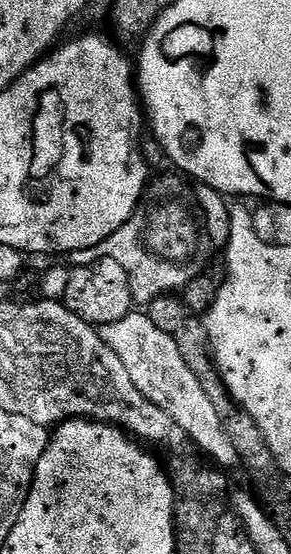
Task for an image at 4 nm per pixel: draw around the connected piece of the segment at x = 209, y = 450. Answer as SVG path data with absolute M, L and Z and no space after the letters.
M131 312L123 316L123 320L115 320L115 324L107 324L100 327L99 333L103 344L123 360L123 365L127 367L127 373L131 375L131 380L135 380L135 388L151 400L151 404L159 404L183 432L187 432L190 443L194 447L214 458L212 461L218 467L238 465L237 453L219 420L219 412L215 412L215 404L211 404L211 399L207 397L207 392L203 392L203 384L195 380L195 372L187 368L187 360L183 360L183 352L179 352L179 344L159 328L149 319L148 313Z

